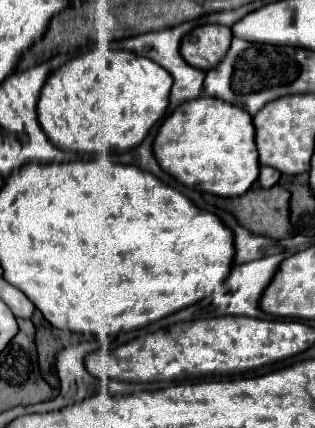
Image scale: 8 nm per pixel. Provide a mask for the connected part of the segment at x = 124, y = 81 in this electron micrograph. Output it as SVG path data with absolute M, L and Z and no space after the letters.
M89 50L57 68L45 82L37 116L47 138L61 150L131 150L165 116L173 78L157 62L127 50Z

